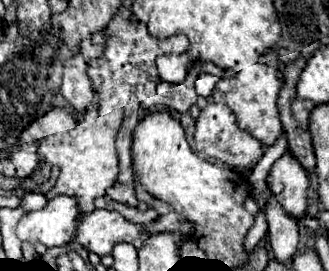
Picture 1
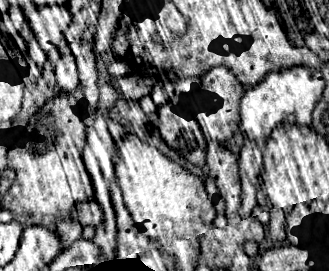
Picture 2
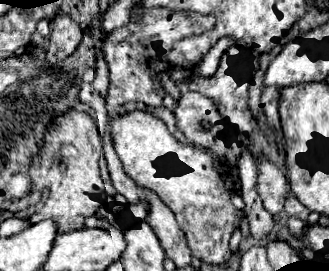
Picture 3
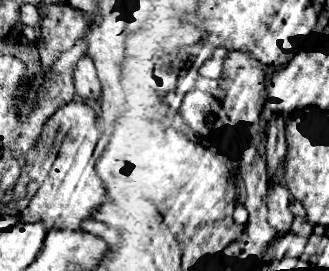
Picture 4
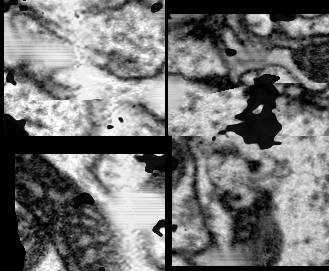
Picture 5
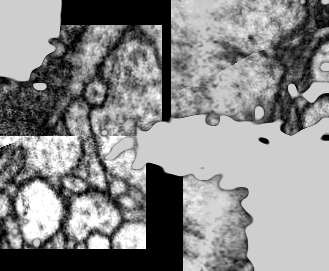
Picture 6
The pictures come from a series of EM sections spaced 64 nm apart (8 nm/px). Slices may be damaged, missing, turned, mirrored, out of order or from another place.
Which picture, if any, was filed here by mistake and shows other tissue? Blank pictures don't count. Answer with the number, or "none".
5

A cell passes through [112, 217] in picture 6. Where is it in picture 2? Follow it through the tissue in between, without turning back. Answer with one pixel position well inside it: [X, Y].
[38, 248]

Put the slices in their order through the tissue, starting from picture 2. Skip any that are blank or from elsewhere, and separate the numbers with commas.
2, 4, 3, 1, 6

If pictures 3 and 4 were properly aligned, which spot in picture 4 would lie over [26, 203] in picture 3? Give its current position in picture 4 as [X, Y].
[16, 197]

